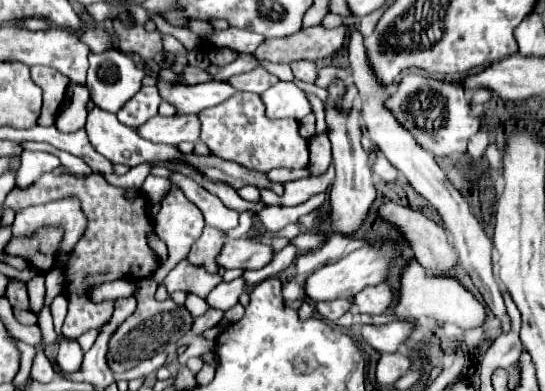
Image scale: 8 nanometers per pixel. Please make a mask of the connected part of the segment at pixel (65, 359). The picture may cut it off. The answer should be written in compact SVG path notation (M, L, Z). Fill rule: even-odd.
M64 339L60 342L57 362L67 372L74 372L80 368L83 351L76 340Z

